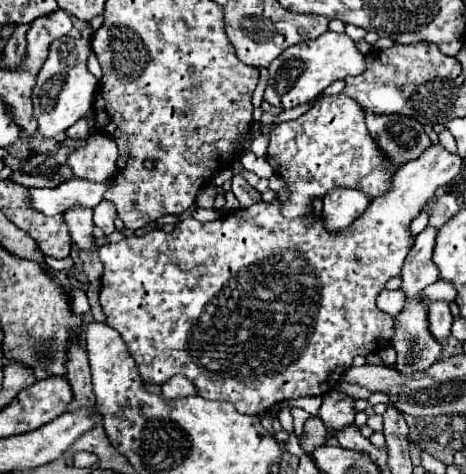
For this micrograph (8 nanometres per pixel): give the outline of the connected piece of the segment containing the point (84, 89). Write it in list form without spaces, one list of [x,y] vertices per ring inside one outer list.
[[[62,36],[50,46],[48,58],[38,72],[36,86],[32,90],[34,118],[38,120],[38,132],[46,138],[64,134],[76,120],[86,116],[94,104],[98,80],[88,72],[86,60],[90,54],[90,42],[84,38]]]

